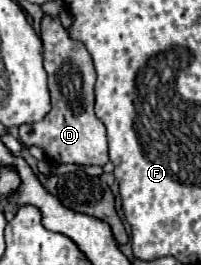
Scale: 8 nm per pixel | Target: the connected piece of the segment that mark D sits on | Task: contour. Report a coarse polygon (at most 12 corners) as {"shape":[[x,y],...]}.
{"shape":[[43,17],[51,111],[19,127],[55,163],[109,161],[83,43]]}

